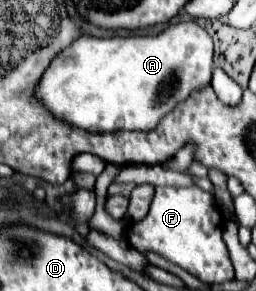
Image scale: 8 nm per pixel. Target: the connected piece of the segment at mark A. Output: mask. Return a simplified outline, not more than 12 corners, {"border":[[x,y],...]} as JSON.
{"border":[[75,40],[37,86],[89,132],[153,130],[209,84],[213,40]]}

